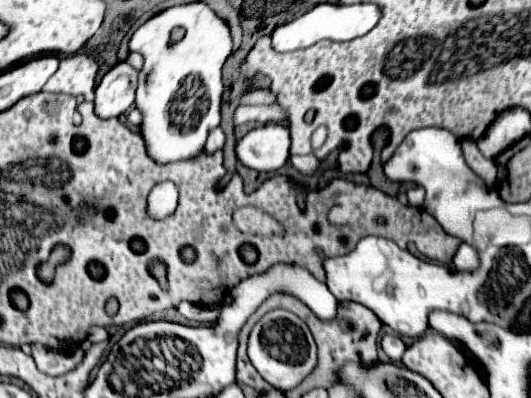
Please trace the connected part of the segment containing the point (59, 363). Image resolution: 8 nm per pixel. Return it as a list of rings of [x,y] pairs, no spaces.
[[[33,344],[33,358],[37,362],[37,368],[49,376],[61,376],[73,370],[85,356],[83,348],[75,348],[69,352],[55,352],[51,348],[45,348],[43,344]]]

